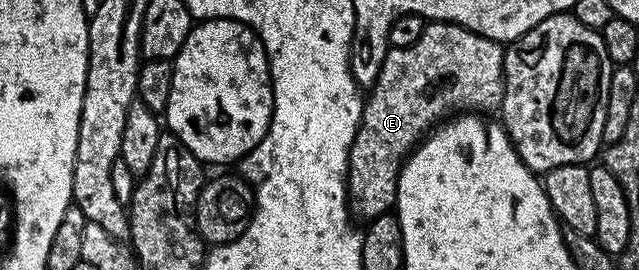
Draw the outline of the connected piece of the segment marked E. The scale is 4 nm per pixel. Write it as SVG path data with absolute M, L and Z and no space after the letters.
M435 20L427 23L420 38L416 38L412 46L390 48L373 88L369 89L365 97L362 120L358 123L358 133L352 142L350 172L346 176L351 213L359 221L369 222L391 211L398 199L398 175L402 173L403 163L423 137L435 125L453 117L459 110L466 114L497 113L502 106L505 85L503 45L459 24Z

